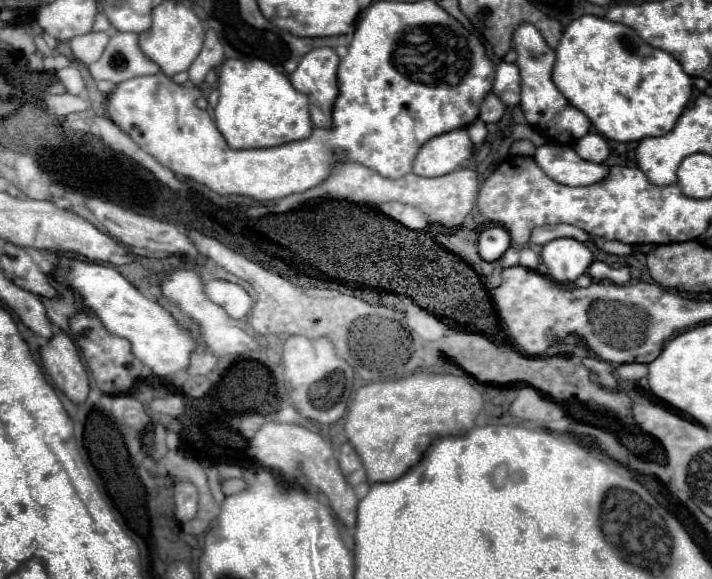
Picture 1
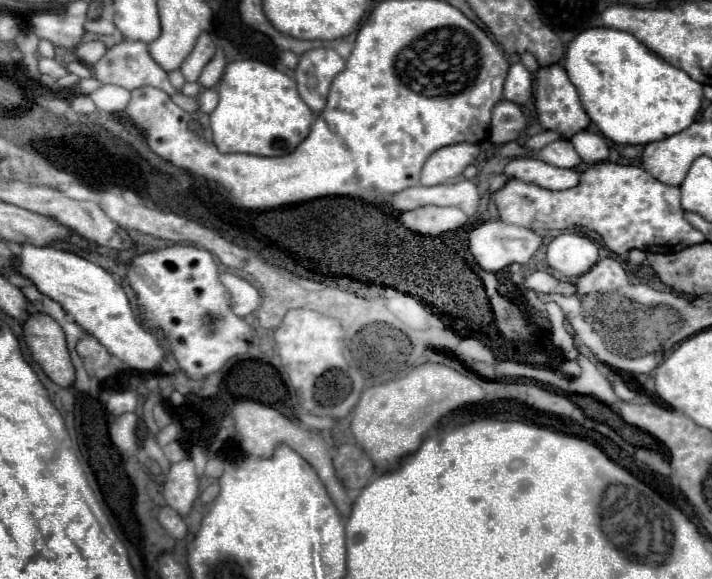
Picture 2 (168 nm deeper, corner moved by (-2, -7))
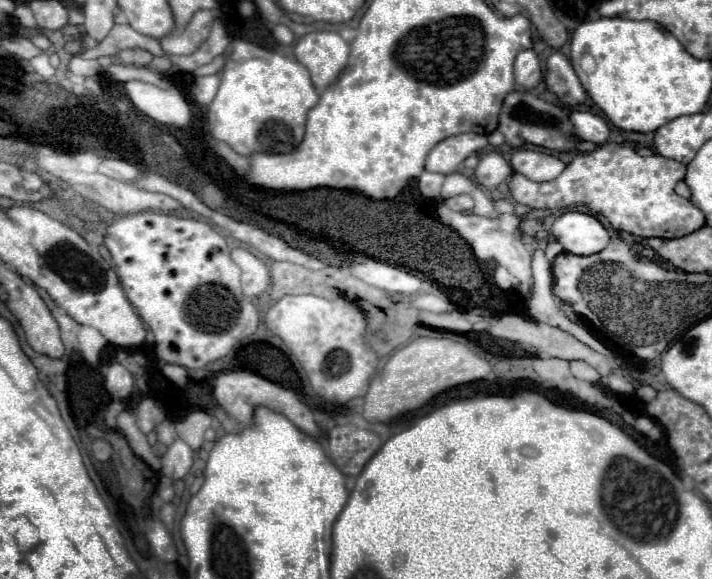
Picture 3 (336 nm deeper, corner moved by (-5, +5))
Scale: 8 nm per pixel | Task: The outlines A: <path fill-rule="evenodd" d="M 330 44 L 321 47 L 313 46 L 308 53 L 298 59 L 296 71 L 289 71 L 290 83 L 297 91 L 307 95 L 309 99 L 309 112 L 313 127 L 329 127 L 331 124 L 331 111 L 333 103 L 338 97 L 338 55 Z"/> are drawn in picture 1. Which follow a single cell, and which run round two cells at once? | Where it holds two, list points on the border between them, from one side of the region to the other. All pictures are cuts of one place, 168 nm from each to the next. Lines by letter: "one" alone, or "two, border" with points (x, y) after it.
A: one

